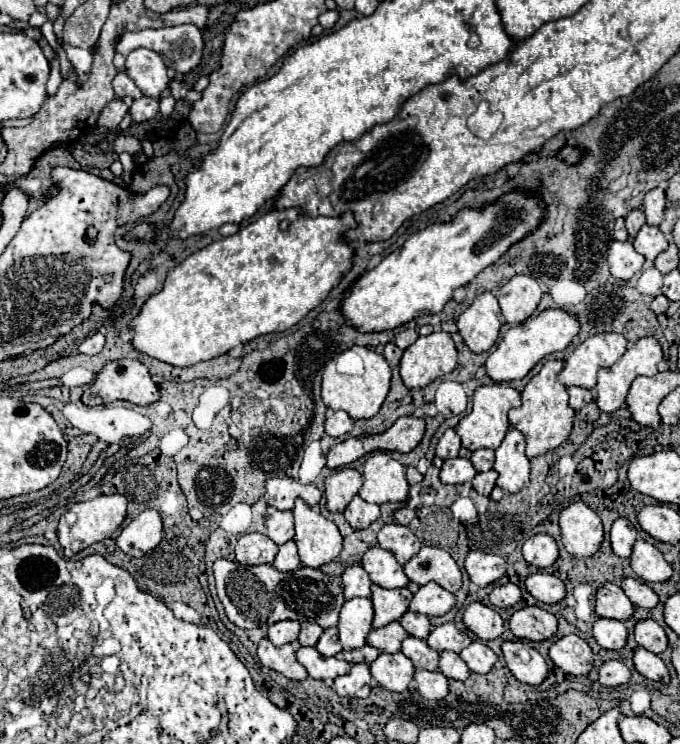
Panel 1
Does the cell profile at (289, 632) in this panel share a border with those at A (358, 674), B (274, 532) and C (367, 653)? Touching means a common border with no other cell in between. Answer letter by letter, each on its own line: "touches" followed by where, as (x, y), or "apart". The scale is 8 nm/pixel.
A: apart
B: apart
C: apart

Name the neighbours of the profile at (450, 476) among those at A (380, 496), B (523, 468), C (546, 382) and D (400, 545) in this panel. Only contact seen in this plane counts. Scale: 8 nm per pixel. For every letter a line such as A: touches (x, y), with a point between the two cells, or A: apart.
A: apart
B: apart
C: apart
D: apart

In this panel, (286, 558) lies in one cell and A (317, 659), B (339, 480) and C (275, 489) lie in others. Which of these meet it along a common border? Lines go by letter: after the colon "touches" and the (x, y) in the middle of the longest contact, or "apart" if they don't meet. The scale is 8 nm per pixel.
A: apart
B: apart
C: apart

